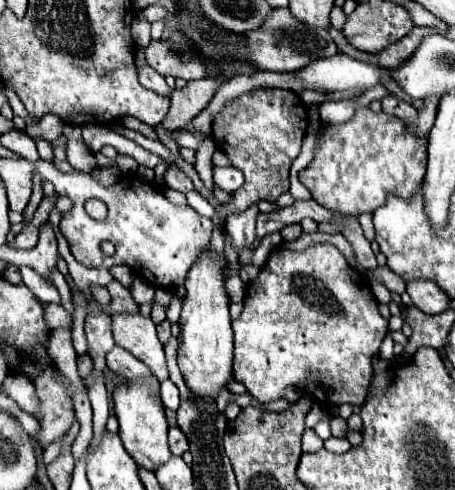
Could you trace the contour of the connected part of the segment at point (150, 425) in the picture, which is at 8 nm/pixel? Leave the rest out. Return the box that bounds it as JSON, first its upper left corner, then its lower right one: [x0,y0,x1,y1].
[114,381,172,471]

